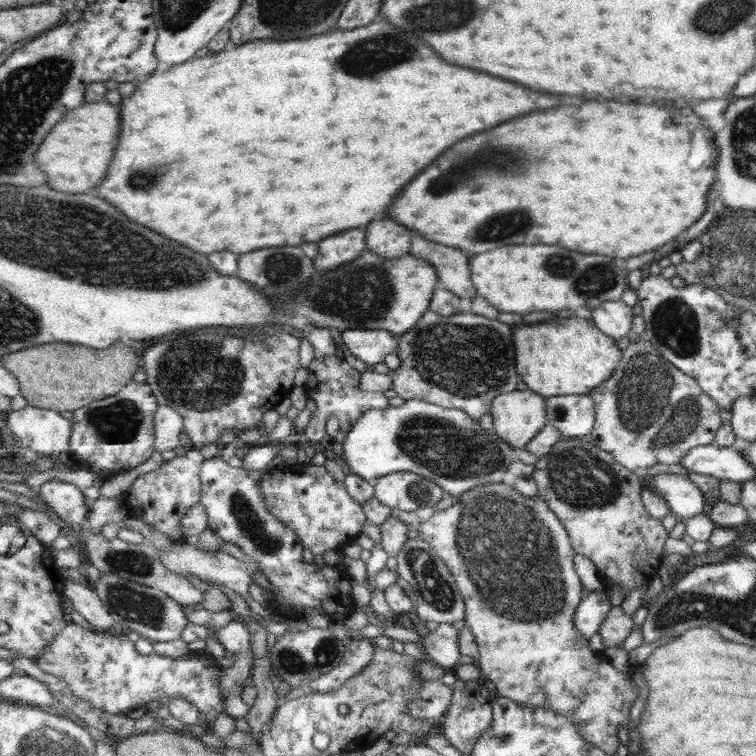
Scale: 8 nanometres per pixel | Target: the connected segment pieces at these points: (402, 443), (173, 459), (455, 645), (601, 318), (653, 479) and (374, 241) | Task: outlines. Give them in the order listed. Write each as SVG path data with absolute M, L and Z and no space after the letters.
M411 400L400 406L369 410L355 422L351 432L345 437L343 455L351 473L355 473L377 484L379 477L397 472L413 472L439 483L444 490L454 496L461 496L468 490L483 484L503 482L509 466L515 462L517 449L497 435L493 427L481 427L467 411L455 407L443 407L421 400Z
M198 447L189 448L185 455L168 456L164 464L148 472L139 475L125 492L123 497L129 507L130 518L138 518L147 524L157 527L159 532L180 540L184 538L181 520L187 511L197 505L202 498L202 469L206 462L205 456L199 452Z
M438 623L436 630L423 633L423 652L446 671L453 671L461 660L459 630L451 623Z
M615 300L603 302L599 308L595 308L588 314L595 325L612 338L627 337L627 334L632 330L631 320L634 319L631 307L623 302L615 302Z
M661 472L654 476L641 475L642 488L647 488L665 501L668 512L680 520L705 512L706 505L701 491L687 476Z
M389 218L371 222L367 228L367 248L389 259L411 252L414 232Z

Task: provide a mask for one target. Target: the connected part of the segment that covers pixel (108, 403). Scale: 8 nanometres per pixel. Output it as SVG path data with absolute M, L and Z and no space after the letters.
M133 381L113 398L95 401L91 406L72 412L73 436L66 459L76 468L99 474L103 479L147 462L156 451L155 414L158 408L152 387L146 382Z

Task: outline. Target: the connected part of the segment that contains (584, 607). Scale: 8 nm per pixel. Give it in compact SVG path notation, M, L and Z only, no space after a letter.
M604 589L600 592L589 591L579 604L575 612L575 625L577 629L590 637L601 630L602 622L605 622L607 614L613 608L613 603L609 597L609 592Z

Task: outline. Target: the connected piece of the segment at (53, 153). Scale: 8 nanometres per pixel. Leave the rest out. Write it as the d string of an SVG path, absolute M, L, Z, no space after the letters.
M111 102L86 103L73 113L63 118L59 126L55 126L55 134L47 134L43 140L43 148L37 152L39 167L49 175L47 186L71 194L93 193L97 186L103 184L111 162L115 160L115 152L119 148L123 114L121 106Z

